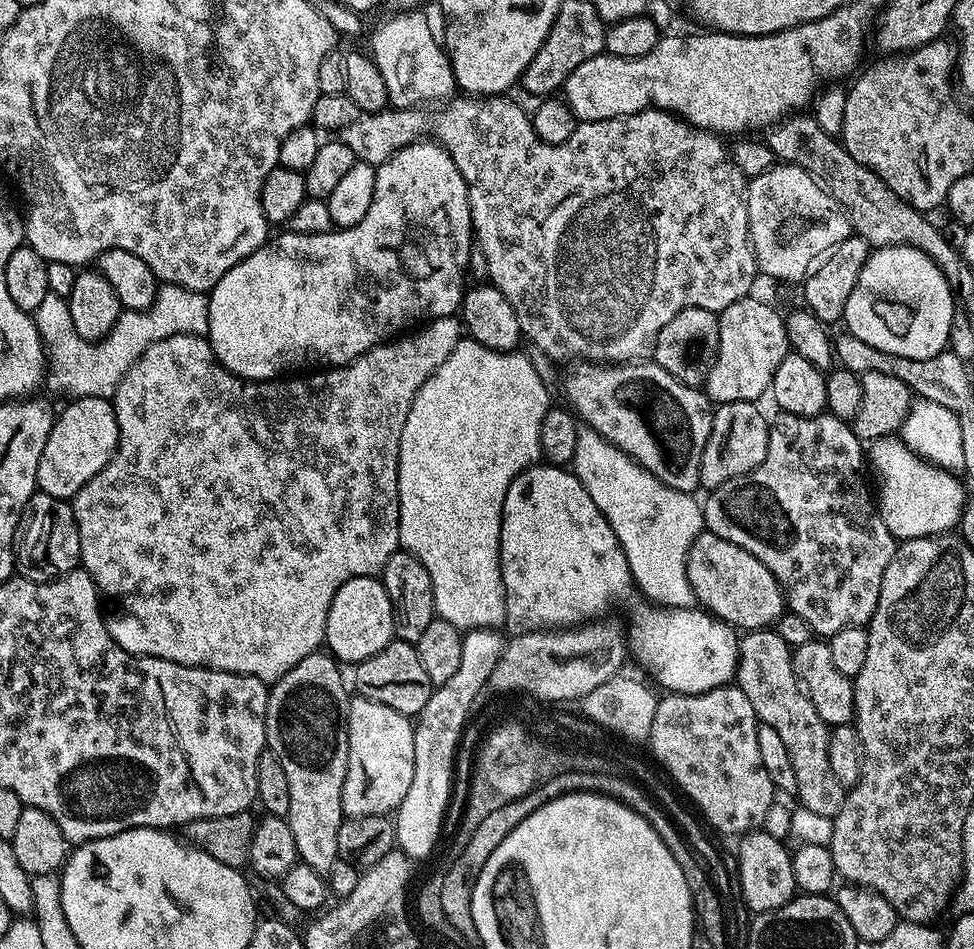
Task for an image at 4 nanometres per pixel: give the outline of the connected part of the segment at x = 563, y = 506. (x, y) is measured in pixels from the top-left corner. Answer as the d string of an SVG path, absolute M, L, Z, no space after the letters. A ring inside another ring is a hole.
M533 466L520 472L510 482L506 490L506 502L502 510L502 526L500 527L500 569L502 570L502 582L504 583L504 601L506 602L507 623L517 624L520 630L563 630L573 626L583 626L597 618L603 617L604 612L619 596L624 596L628 592L628 587L632 588L634 581L631 570L628 568L626 554L619 544L618 538L611 529L610 522L600 512L598 506L594 504L592 498L583 488L582 482L571 471L560 466Z

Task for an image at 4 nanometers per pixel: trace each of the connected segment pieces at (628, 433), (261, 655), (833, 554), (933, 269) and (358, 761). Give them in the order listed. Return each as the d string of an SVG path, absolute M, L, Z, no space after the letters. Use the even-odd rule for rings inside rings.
M576 362L567 370L569 372L564 376L564 396L569 400L567 403L574 409L575 415L587 427L674 491L692 494L700 488L702 450L706 450L706 438L710 438L714 411L713 401L701 389L678 382L655 362Z
M453 314L440 316L434 321L429 321L416 331L418 331L417 334L412 332L371 348L365 355L353 360L349 365L327 369L325 371L327 373L320 375L316 380L296 380L300 378L277 378L267 382L241 380L240 377L235 376L230 370L226 370L220 365L220 359L214 354L212 345L203 336L171 336L165 340L160 340L144 351L138 358L138 362L134 362L134 366L130 366L128 372L123 373L114 393L116 421L120 431L120 447L112 455L112 461L94 478L90 478L90 482L86 482L86 486L71 501L72 512L76 515L76 525L80 531L80 562L83 571L89 572L92 581L107 599L109 596L112 600L120 600L120 608L114 609L112 616L110 612L107 622L114 642L118 642L118 646L122 646L122 650L126 650L134 656L153 656L163 660L173 660L191 668L217 668L219 672L236 672L239 676L253 676L265 682L275 682L281 680L290 670L294 670L294 666L298 666L298 662L302 662L302 658L306 658L311 652L317 651L325 643L326 614L330 614L330 602L334 602L334 594L338 594L340 587L346 582L350 582L350 578L358 578L359 576L379 577L383 573L388 559L401 547L398 458L400 457L400 443L402 442L402 426L406 426L406 414L410 414L410 406L414 402L418 390L422 390L426 380L432 376L433 370L442 365L453 352L454 346L462 339L464 327L461 319Z
M785 412L777 417L777 420L771 421L768 430L766 458L762 462L762 466L758 466L750 474L734 478L707 493L708 501L704 500L702 504L704 527L707 531L718 534L718 538L726 538L726 542L734 542L734 546L742 546L742 550L754 554L754 558L758 558L758 562L762 562L762 566L766 566L766 570L770 570L770 574L774 574L774 578L780 583L787 611L798 614L798 618L806 618L806 622L817 637L827 638L843 628L867 625L878 606L882 578L886 574L886 566L890 566L892 555L896 553L898 541L895 536L890 534L890 530L886 530L886 522L882 522L877 505L874 503L873 493L870 488L870 493L868 493L868 488L864 485L863 478L860 477L860 467L863 464L865 467L866 464L865 453L864 456L860 453L862 441L856 437L856 433L845 421L839 420L831 414L795 416Z
M905 244L876 248L869 251L868 260L862 266L862 274L858 274L858 282L846 302L842 320L843 323L848 323L847 331L852 333L854 338L861 339L876 350L901 358L916 360L934 358L949 347L952 315L956 312L952 292L954 293L953 285L948 283L940 267L922 250Z
M357 695L348 710L348 769L342 786L345 817L388 816L399 808L414 778L413 721L382 702Z

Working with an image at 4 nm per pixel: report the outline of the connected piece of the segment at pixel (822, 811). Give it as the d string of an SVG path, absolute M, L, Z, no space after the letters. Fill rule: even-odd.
M752 630L738 640L740 657L736 663L735 687L750 698L757 721L770 726L782 738L797 778L795 795L806 810L831 818L844 805L846 789L834 778L830 768L828 734L830 725L818 714L814 702L794 674L792 649L775 630Z

